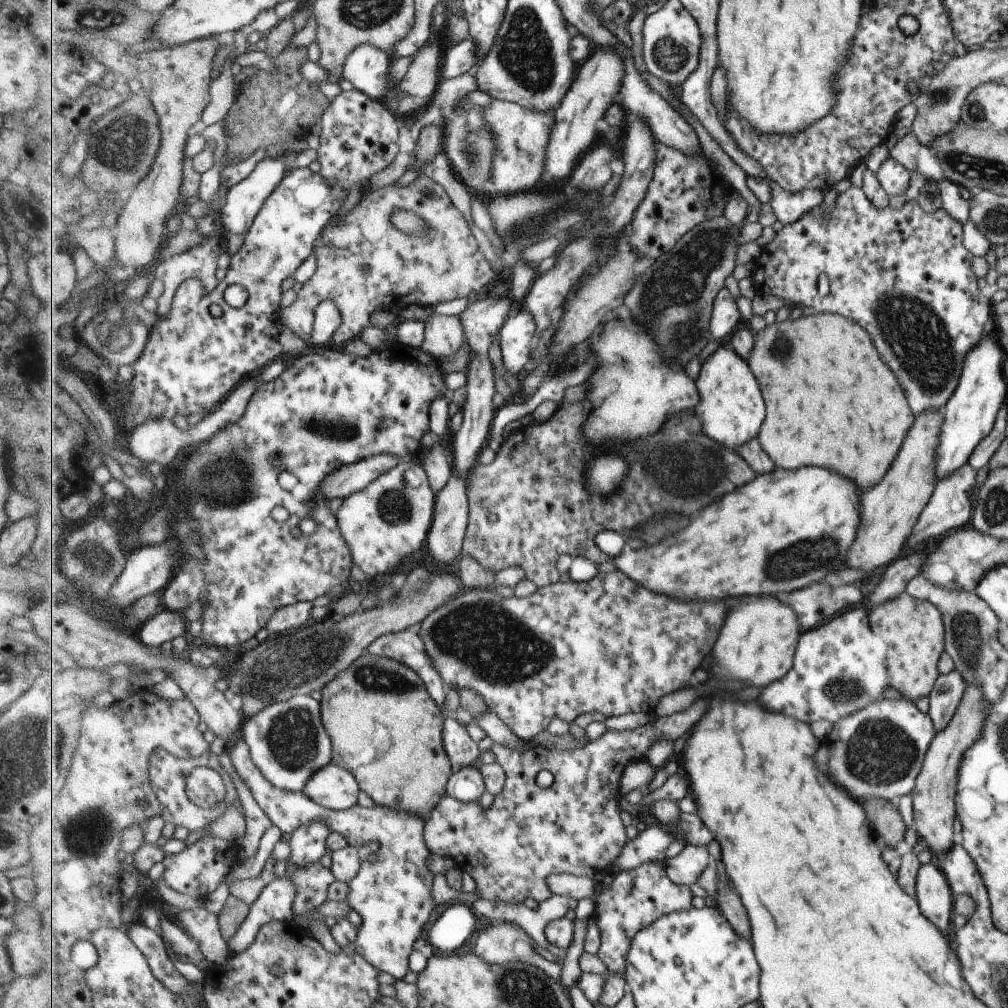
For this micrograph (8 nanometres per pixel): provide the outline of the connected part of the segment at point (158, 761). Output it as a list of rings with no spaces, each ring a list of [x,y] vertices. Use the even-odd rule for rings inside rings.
[[[159,747],[153,751],[150,760],[150,777],[155,794],[158,796],[161,804],[161,818],[165,822],[174,823],[176,826],[185,828],[191,832],[197,829],[206,828],[209,824],[220,819],[226,811],[234,805],[239,805],[239,794],[237,794],[237,785],[232,777],[232,774],[221,766],[219,755],[207,751],[204,755],[197,758],[180,759],[174,754],[171,754],[166,748]],[[199,767],[209,767],[215,769],[224,778],[227,787],[226,800],[220,803],[215,808],[203,809],[197,806],[189,797],[186,790],[188,776]]]

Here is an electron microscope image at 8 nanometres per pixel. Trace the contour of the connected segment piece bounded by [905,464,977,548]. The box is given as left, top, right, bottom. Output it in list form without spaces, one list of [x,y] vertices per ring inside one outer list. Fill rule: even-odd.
[[[968,464],[957,468],[952,472],[952,475],[947,475],[944,479],[935,483],[933,492],[923,507],[923,516],[917,520],[917,524],[913,526],[909,538],[905,540],[907,548],[915,548],[925,540],[933,540],[947,536],[949,532],[960,529],[967,520],[969,520],[972,507],[975,504],[975,477],[976,470]]]

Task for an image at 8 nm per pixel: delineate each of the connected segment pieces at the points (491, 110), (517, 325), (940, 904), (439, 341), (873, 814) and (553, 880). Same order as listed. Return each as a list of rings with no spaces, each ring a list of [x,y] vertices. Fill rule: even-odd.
[[[493,99],[487,108],[484,108],[488,123],[492,126],[492,134],[496,137],[496,156],[492,166],[492,181],[499,194],[515,194],[523,190],[535,188],[545,172],[545,148],[549,144],[549,136],[555,126],[555,112],[533,112],[519,103]]]
[[[531,311],[514,312],[500,330],[500,348],[510,373],[519,376],[525,362],[531,358],[533,336],[540,332],[540,326]]]
[[[937,863],[920,865],[914,889],[920,913],[945,936],[951,930],[953,894]]]
[[[431,313],[426,322],[426,339],[421,347],[438,361],[461,350],[467,340],[460,315]]]
[[[867,799],[863,802],[868,819],[874,826],[878,842],[882,846],[894,847],[904,837],[905,825],[901,821],[896,803],[883,799]]]
[[[563,873],[549,876],[548,887],[553,895],[565,895],[581,902],[594,896],[596,880],[590,876]]]

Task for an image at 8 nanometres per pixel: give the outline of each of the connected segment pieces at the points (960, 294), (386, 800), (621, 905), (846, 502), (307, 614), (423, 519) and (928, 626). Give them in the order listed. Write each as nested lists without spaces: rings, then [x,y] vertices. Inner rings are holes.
[[[850,186],[836,196],[832,211],[828,216],[822,216],[820,208],[816,206],[803,214],[797,222],[784,225],[776,233],[775,239],[763,248],[761,255],[751,262],[753,264],[751,277],[759,295],[772,294],[783,298],[788,301],[787,307],[789,308],[801,304],[803,307],[810,306],[815,313],[835,313],[861,324],[861,328],[865,328],[865,332],[869,332],[869,336],[873,336],[873,346],[877,348],[879,356],[885,360],[885,364],[891,368],[897,382],[901,384],[901,390],[905,392],[905,398],[907,398],[907,404],[909,404],[909,410],[913,416],[920,415],[921,411],[928,411],[929,407],[933,407],[935,411],[941,410],[957,386],[965,355],[981,338],[983,323],[987,318],[992,317],[991,306],[993,303],[975,285],[977,278],[972,271],[973,256],[961,245],[961,226],[962,224],[953,220],[942,208],[930,213],[923,212],[917,201],[905,201],[901,208],[895,210],[887,205],[877,208],[864,195],[864,191],[860,187]],[[819,278],[827,278],[827,294],[823,294],[823,296],[817,292]]]
[[[368,651],[326,684],[321,693],[322,719],[332,737],[332,762],[349,769],[375,805],[417,813],[429,819],[447,795],[453,770],[444,745],[445,712],[431,696],[420,674],[405,663]]]
[[[648,862],[633,870],[619,872],[614,876],[613,882],[600,892],[596,904],[595,918],[602,938],[598,955],[613,975],[622,975],[626,980],[628,952],[633,939],[662,916],[675,911],[686,911],[692,906],[691,888],[673,882],[665,863]]]
[[[801,468],[801,472],[789,472],[789,470],[777,470],[777,472],[769,472],[759,476],[757,480],[753,480],[751,484],[747,484],[745,488],[739,488],[737,492],[725,494],[723,500],[715,502],[713,506],[709,506],[701,518],[697,518],[693,524],[689,524],[687,528],[683,528],[681,532],[677,532],[675,536],[659,542],[653,548],[641,548],[641,550],[625,550],[623,554],[619,554],[615,558],[615,566],[625,572],[629,578],[637,580],[639,584],[643,584],[645,588],[659,592],[659,594],[667,594],[671,598],[689,598],[689,600],[705,600],[705,598],[727,598],[727,596],[759,596],[759,594],[781,594],[781,597],[809,587],[811,582],[819,582],[825,574],[839,570],[845,567],[847,550],[855,540],[857,534],[857,526],[859,526],[859,488],[835,474],[829,472],[825,468]]]
[[[303,601],[287,607],[281,607],[267,623],[266,629],[270,636],[278,636],[285,633],[285,630],[299,629],[312,622],[311,608],[312,601]]]
[[[399,461],[395,468],[377,477],[365,490],[353,493],[343,500],[335,512],[340,533],[352,550],[354,563],[367,574],[369,581],[391,574],[407,556],[411,556],[423,546],[436,514],[436,498],[424,465]]]
[[[903,591],[891,600],[873,605],[868,610],[868,623],[885,642],[884,662],[889,686],[909,700],[927,697],[939,675],[937,659],[944,651],[944,628],[937,607]]]

